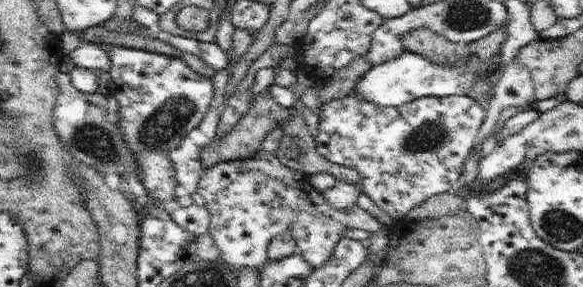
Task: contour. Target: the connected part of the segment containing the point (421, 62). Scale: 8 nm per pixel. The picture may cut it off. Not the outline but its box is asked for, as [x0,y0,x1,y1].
[352,21,510,107]

